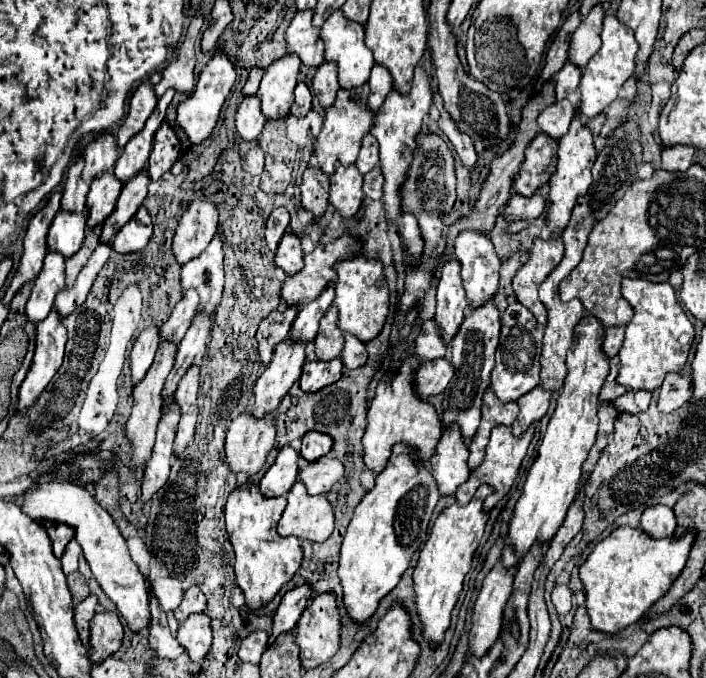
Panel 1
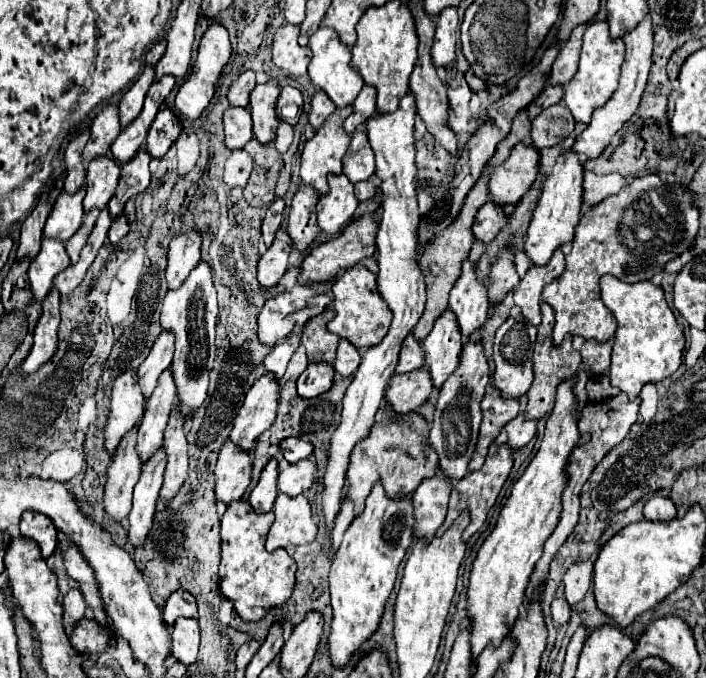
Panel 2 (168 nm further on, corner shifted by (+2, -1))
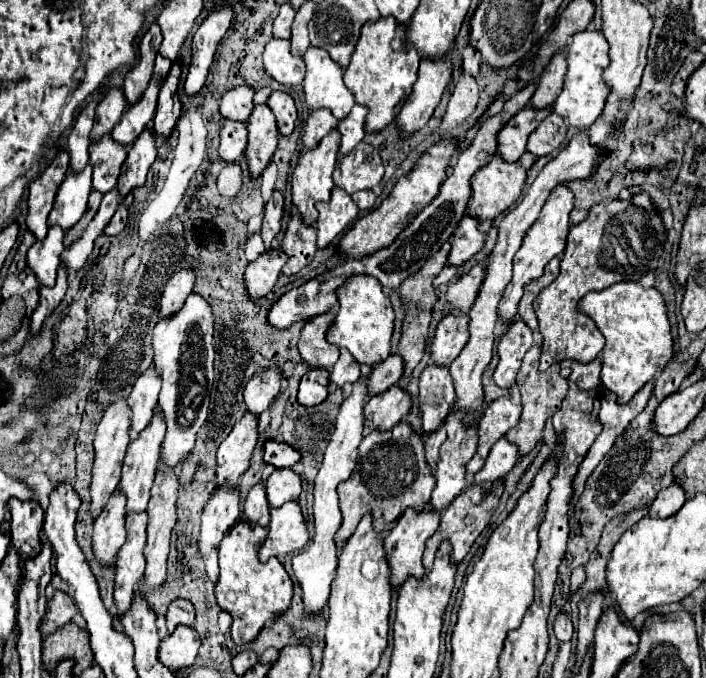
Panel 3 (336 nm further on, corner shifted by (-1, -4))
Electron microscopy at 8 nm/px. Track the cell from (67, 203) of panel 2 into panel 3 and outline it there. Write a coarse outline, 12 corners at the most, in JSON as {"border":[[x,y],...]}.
{"border":[[91,166],[67,172],[49,214],[63,232],[87,210]]}

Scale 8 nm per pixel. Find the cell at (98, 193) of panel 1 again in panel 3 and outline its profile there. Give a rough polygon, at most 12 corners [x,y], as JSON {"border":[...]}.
{"border":[[111,136],[91,144],[93,190],[117,186],[127,150]]}

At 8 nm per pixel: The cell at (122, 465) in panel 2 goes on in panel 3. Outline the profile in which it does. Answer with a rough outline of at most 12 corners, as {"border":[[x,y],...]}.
{"border":[[115,490],[95,520],[93,552],[113,564],[127,540],[125,494]]}

